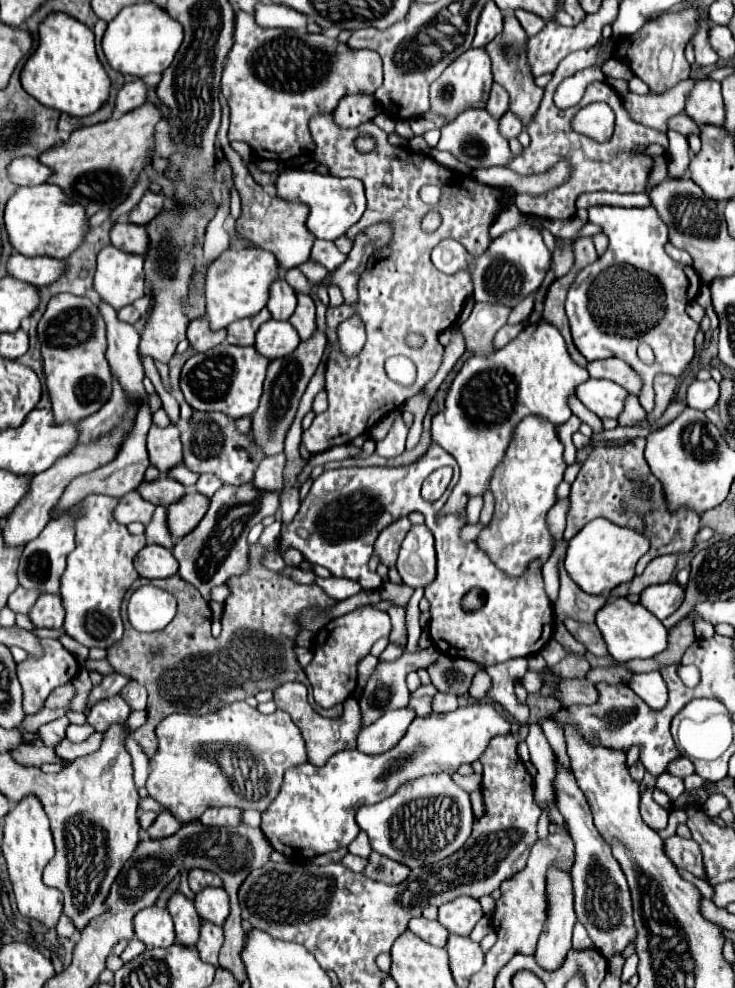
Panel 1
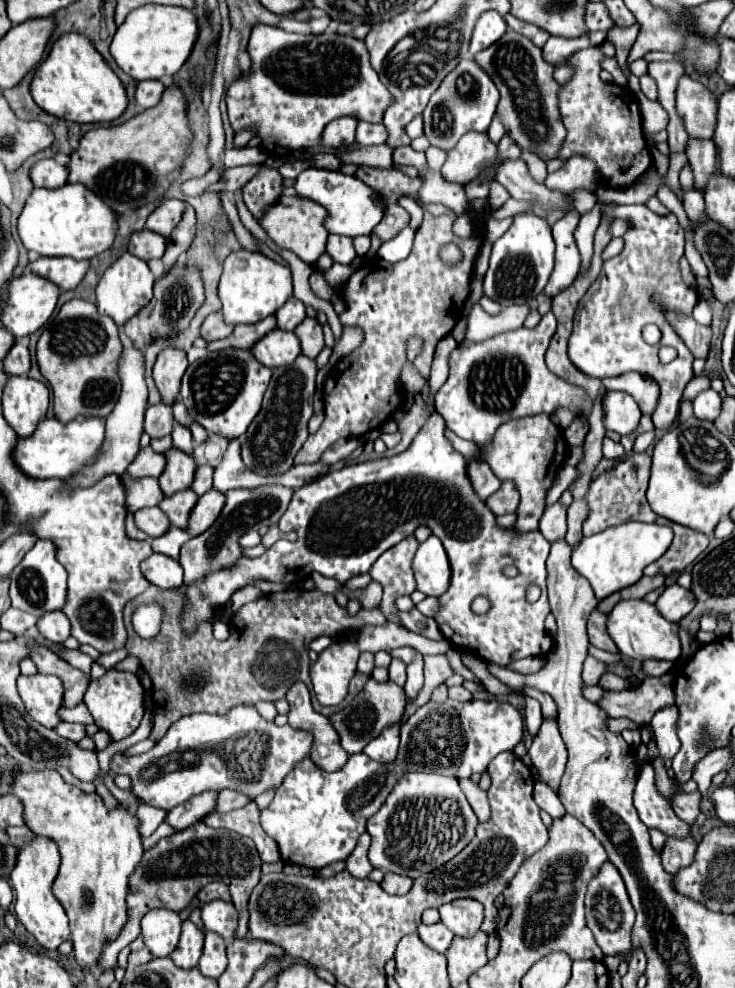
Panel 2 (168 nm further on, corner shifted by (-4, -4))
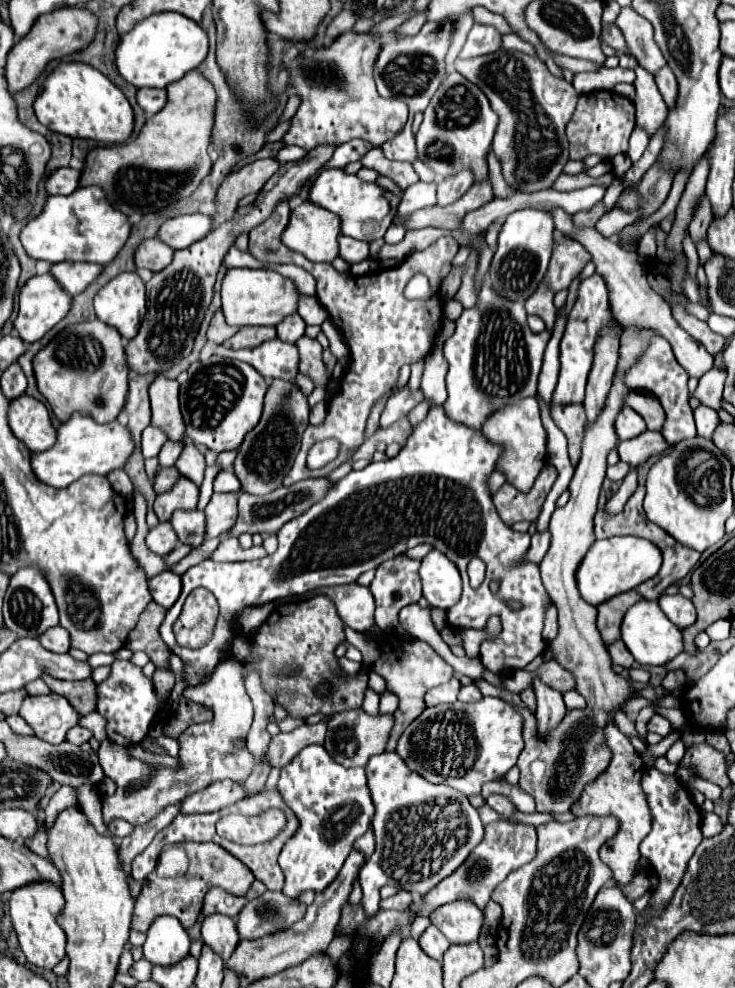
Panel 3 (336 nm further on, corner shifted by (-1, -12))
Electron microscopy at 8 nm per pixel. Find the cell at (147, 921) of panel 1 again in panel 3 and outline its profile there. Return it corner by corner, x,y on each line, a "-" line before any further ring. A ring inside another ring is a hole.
160,916
152,922
144,942
144,958
152,964
170,966
188,954
190,938
178,918

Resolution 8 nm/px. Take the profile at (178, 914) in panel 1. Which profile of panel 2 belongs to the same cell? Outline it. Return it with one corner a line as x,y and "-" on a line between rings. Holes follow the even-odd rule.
185,920
183,928
181,928
181,940
179,940
175,952
171,954
173,962
179,968
197,966
201,950
203,950
203,938
205,938
205,932
199,926
195,926
193,922

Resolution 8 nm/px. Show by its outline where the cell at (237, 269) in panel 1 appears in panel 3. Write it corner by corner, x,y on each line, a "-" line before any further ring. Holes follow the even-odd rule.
232,268
222,282
222,312
232,326
276,326
298,310
298,288
290,278
266,268

